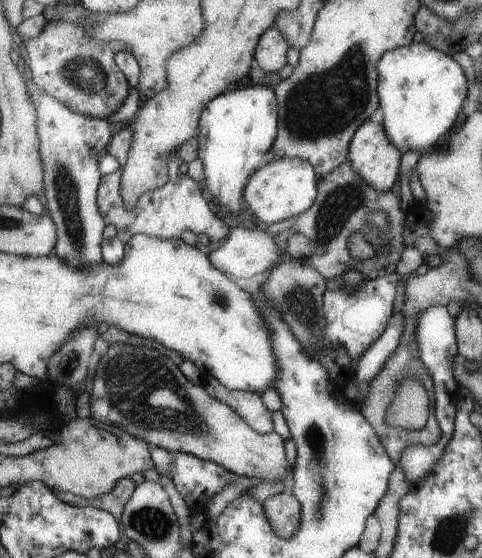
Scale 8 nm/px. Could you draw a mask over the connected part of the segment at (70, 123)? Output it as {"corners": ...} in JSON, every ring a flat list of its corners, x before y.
{"corners":[[26,80,31,99,37,106,37,128,43,160,44,192,41,198,58,229,54,252,73,267,93,267,103,261,102,232,106,220,96,206,96,190,102,182,98,172,98,154,108,146,112,127,108,119,75,113,59,100,48,96]]}

